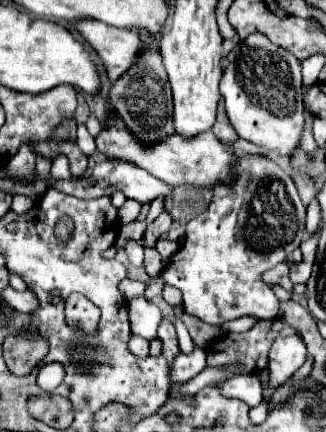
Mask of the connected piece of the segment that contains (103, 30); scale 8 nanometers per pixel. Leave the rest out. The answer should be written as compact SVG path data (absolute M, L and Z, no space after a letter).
M80 19L80 23L74 23L74 29L98 53L110 83L128 71L140 51L140 37L136 31L106 27L106 23L96 23L96 19Z

